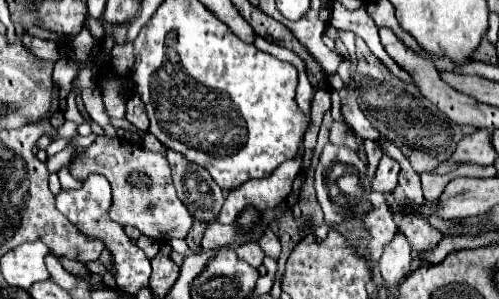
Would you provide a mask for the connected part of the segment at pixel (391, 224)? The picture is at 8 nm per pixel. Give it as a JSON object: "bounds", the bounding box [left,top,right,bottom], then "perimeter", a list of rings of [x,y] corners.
{"bounds":[361,204,397,262],"perimeter":[[[381,204],[379,208],[373,208],[369,212],[365,212],[361,216],[363,220],[363,226],[365,226],[365,232],[369,236],[369,244],[367,244],[367,254],[369,254],[369,260],[371,262],[377,262],[381,252],[383,252],[383,246],[393,238],[393,234],[397,232],[397,226],[395,226],[395,220],[393,220],[393,214],[389,210],[387,204]]]}

